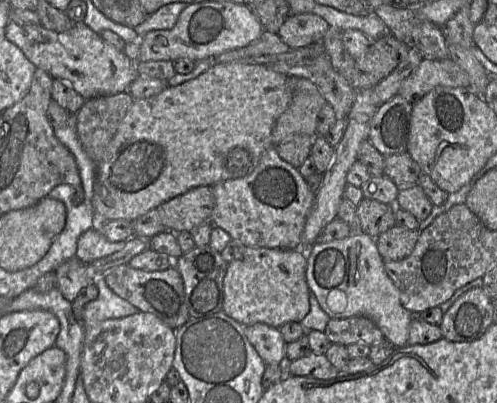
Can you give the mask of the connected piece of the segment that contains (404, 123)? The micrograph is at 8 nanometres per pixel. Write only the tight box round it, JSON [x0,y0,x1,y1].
[368,94,413,157]

